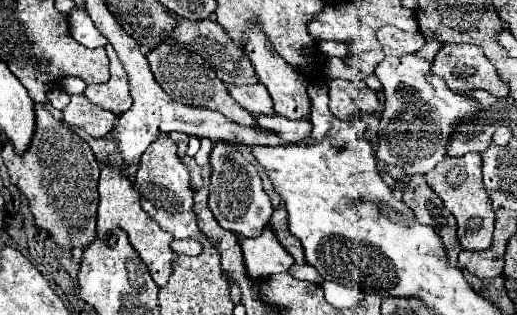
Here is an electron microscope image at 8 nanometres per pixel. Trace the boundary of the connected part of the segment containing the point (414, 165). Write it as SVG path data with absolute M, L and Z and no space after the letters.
M416 53L404 55L404 57L386 57L376 67L376 75L382 81L384 87L384 111L378 127L378 159L388 165L398 165L402 171L410 173L426 173L436 163L440 163L446 155L446 139L450 137L450 131L464 119L464 115L476 113L478 103L474 99L462 99L462 95L450 91L442 79L430 73L430 63L424 59L418 59Z

